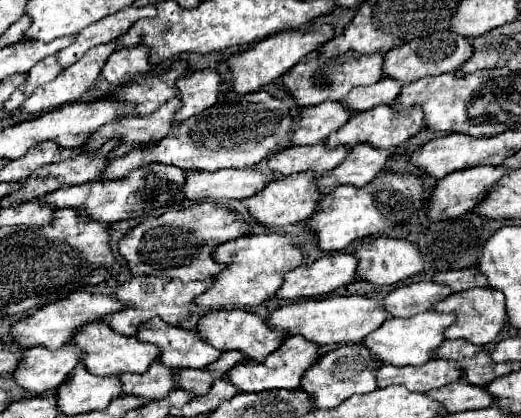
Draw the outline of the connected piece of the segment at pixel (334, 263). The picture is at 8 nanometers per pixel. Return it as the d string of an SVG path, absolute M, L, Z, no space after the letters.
M325 254L313 264L303 264L301 268L289 272L283 286L277 290L277 296L285 300L325 296L351 284L357 276L357 266L359 262L353 254Z

